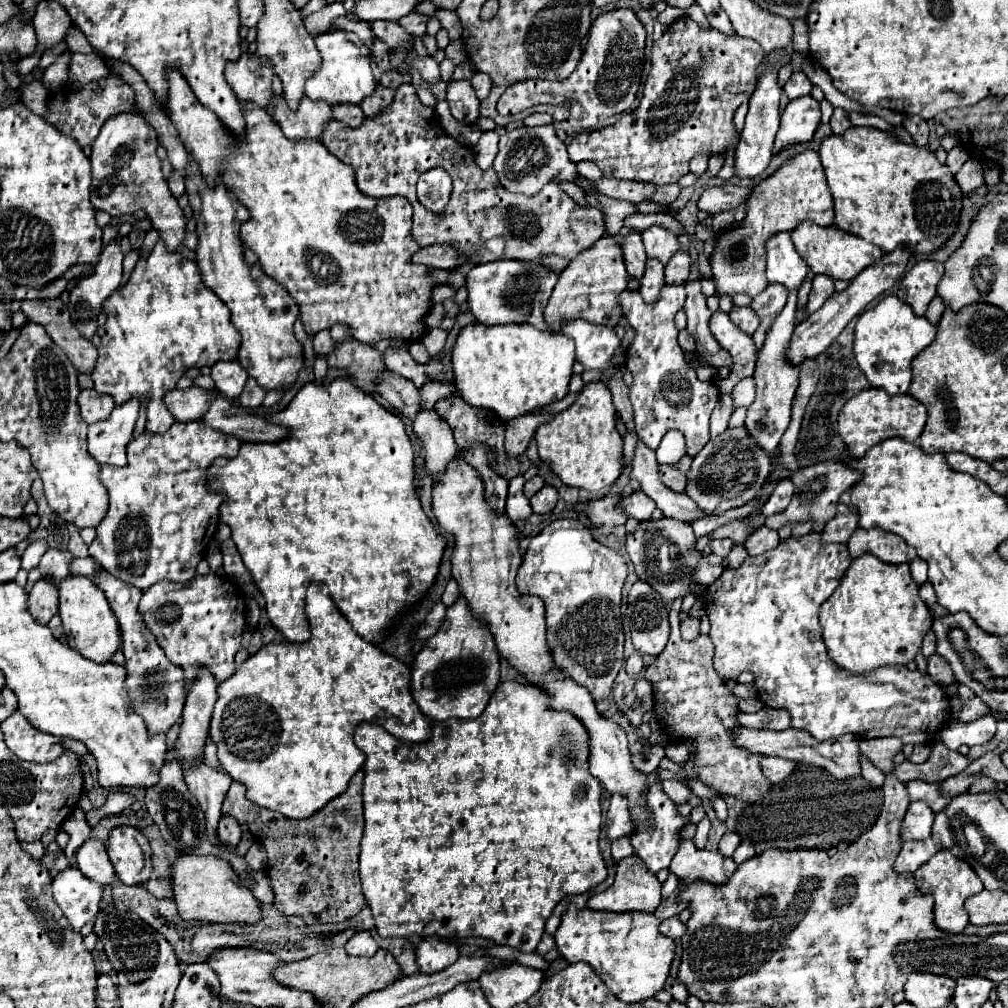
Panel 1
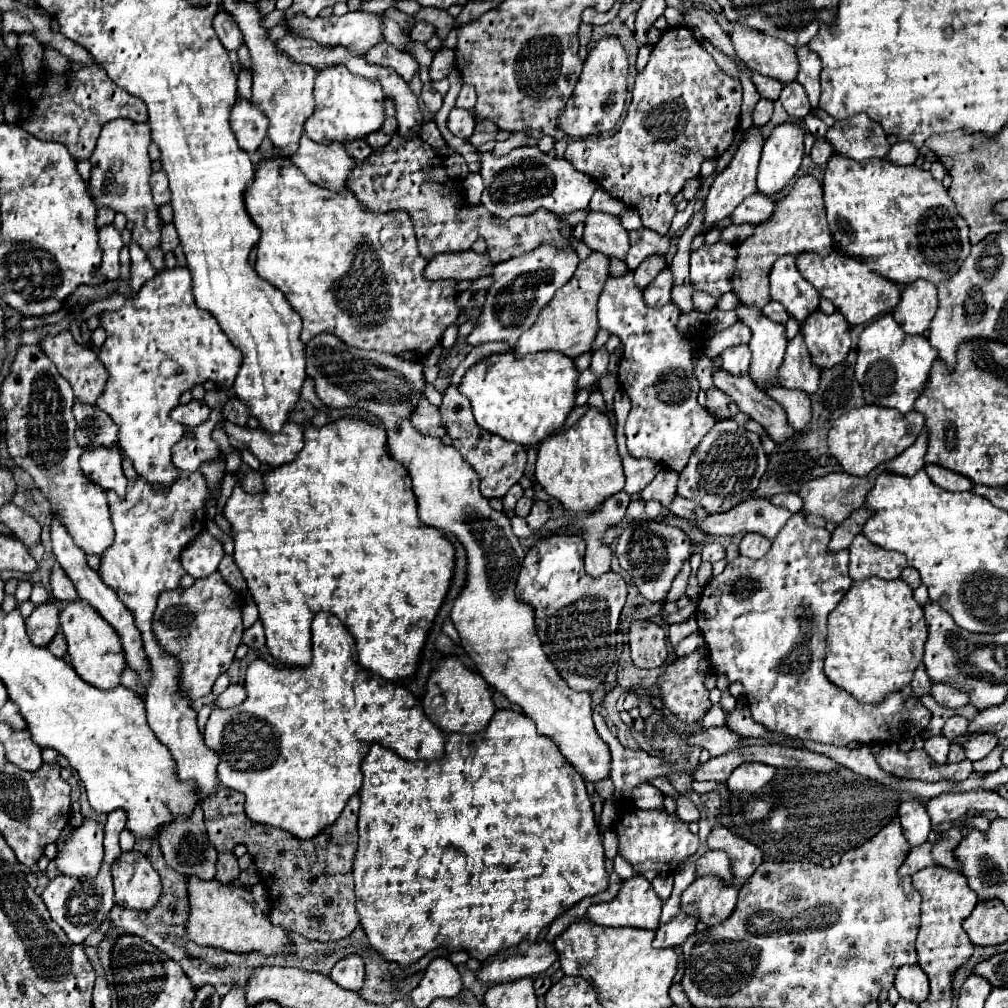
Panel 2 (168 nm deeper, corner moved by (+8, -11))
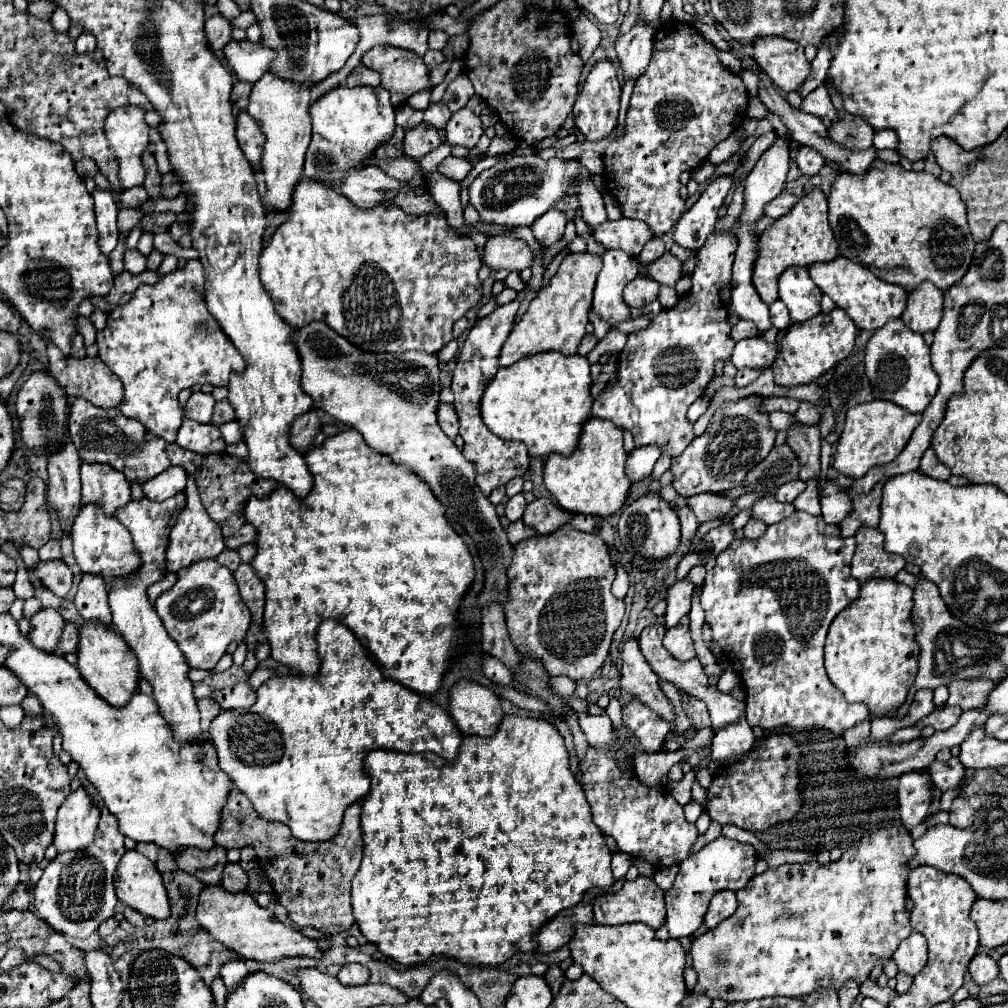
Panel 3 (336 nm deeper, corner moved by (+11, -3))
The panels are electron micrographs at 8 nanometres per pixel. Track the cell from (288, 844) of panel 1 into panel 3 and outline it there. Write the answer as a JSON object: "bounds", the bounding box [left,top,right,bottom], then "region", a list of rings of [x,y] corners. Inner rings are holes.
{"bounds":[216,788,362,934],"region":[[[236,788],[228,796],[222,814],[222,826],[216,832],[216,844],[230,849],[254,848],[260,868],[274,886],[278,902],[288,910],[290,920],[298,926],[310,926],[324,934],[340,934],[354,924],[350,906],[350,880],[362,860],[360,804],[352,804],[344,812],[344,822],[336,838],[328,842],[302,842],[290,834],[280,822],[266,822],[256,816],[252,802]]]}

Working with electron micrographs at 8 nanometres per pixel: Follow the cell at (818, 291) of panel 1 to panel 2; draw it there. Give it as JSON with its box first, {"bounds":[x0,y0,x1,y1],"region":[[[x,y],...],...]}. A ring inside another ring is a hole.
{"bounds":[783,332,819,394],"region":[[[799,332],[787,346],[783,360],[783,388],[799,388],[807,394],[813,394],[819,386],[819,368],[813,366],[811,354],[805,346],[805,338]]]}

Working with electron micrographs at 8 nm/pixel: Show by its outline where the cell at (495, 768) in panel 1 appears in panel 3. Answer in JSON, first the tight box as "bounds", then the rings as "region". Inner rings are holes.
{"bounds":[352,716,616,968],"region":[[[506,716],[500,724],[496,736],[480,738],[470,736],[470,746],[462,746],[456,762],[446,762],[444,758],[422,752],[422,754],[404,754],[404,752],[384,752],[374,750],[366,756],[364,768],[372,778],[370,794],[362,802],[362,834],[364,834],[364,858],[358,874],[352,880],[352,908],[354,918],[364,934],[364,938],[376,948],[396,962],[404,966],[416,966],[428,962],[432,956],[448,956],[456,958],[464,966],[470,968],[486,968],[498,966],[512,958],[518,952],[532,952],[538,948],[534,936],[540,928],[552,920],[558,912],[568,906],[574,906],[584,898],[584,894],[592,888],[610,888],[616,880],[610,870],[612,850],[608,848],[602,832],[592,822],[590,806],[584,798],[580,784],[570,772],[568,752],[564,746],[564,738],[560,732],[548,722],[540,718],[522,718],[522,716]]]}

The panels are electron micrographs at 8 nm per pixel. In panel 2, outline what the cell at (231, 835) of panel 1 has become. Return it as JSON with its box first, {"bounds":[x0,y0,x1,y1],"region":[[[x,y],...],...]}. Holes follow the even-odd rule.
{"bounds":[217,852,239,882],"region":[[[221,852],[217,858],[217,880],[219,882],[237,882],[239,864],[233,852]]]}

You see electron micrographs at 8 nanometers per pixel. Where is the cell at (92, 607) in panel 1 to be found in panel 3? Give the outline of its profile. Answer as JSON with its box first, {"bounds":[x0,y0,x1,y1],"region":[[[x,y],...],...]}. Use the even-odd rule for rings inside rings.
{"bounds":[78,622,140,708],"region":[[[86,622],[80,628],[80,648],[78,648],[78,670],[82,678],[90,684],[90,688],[104,698],[110,706],[122,708],[130,702],[130,698],[138,692],[140,682],[140,670],[138,670],[138,658],[132,652],[132,648],[124,642],[120,634],[116,634],[112,628],[102,624]]]}

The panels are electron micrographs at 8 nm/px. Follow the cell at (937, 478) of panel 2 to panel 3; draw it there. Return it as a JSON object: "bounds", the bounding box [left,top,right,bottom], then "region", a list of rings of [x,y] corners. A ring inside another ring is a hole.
{"bounds":[920,448,950,480],"region":[[[928,448],[920,460],[920,472],[930,476],[930,478],[936,478],[936,480],[948,480],[950,478],[950,470],[938,460],[938,456],[934,454],[932,448]]]}

